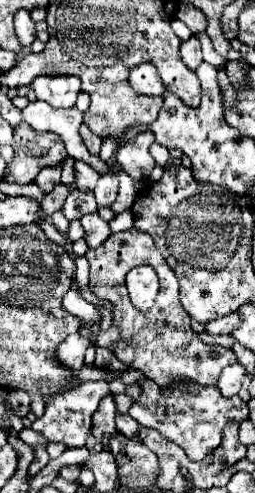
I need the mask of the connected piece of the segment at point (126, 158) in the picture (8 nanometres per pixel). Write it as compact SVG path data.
M144 131L144 133L138 133L136 137L132 137L128 143L120 145L118 151L116 151L118 163L136 181L148 179L150 173L152 173L152 169L156 167L152 155L148 153L148 149L150 149L152 143L154 143L152 131Z

